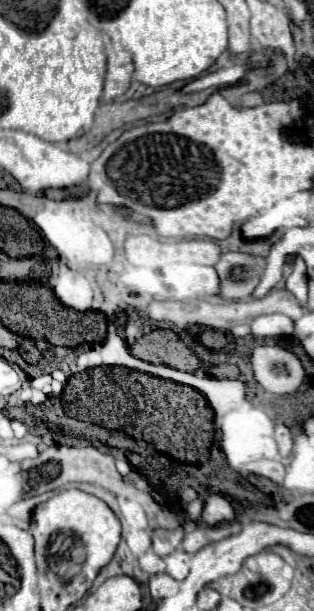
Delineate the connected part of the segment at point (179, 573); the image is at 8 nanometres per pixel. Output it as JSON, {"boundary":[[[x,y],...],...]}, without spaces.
{"boundary":[[[176,550],[176,552],[172,552],[170,556],[166,556],[164,560],[166,560],[166,564],[168,564],[166,572],[168,572],[172,578],[180,580],[180,578],[184,578],[184,576],[188,574],[188,560],[190,560],[190,556],[188,556],[186,552]]]}

